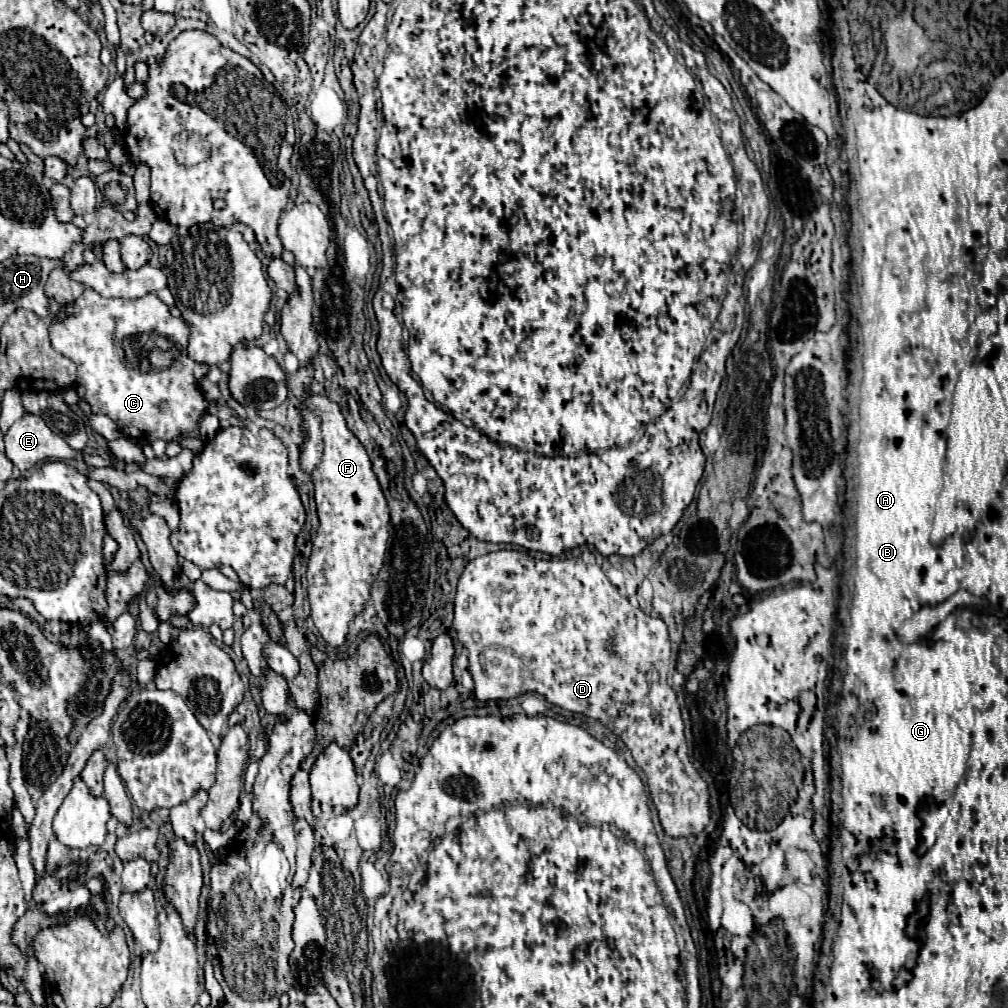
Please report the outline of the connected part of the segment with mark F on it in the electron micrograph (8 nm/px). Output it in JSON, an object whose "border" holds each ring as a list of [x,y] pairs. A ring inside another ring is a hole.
{"border":[[[311,395],[301,411],[303,415],[303,429],[307,433],[305,445],[301,447],[301,469],[311,475],[315,485],[315,503],[319,513],[319,531],[313,543],[313,553],[309,557],[307,567],[307,585],[309,585],[309,603],[311,603],[311,617],[321,633],[321,637],[331,647],[341,647],[345,643],[349,623],[353,617],[365,611],[369,603],[369,591],[377,573],[383,565],[387,539],[389,539],[389,507],[377,475],[371,469],[369,455],[359,439],[347,429],[345,417],[337,403],[329,401],[325,395]]]}

